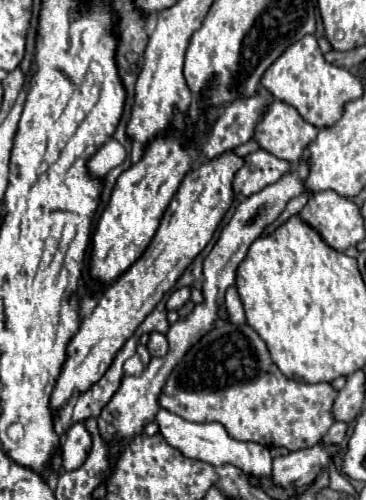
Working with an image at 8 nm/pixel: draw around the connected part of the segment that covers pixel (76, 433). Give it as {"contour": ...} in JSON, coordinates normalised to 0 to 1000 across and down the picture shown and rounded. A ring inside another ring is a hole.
{"contour":[[[202,846],[180,866],[180,878],[164,894],[164,906],[142,918],[142,938],[148,942],[213,938],[235,922],[246,894],[251,894],[251,874],[246,874],[235,850]]]}

